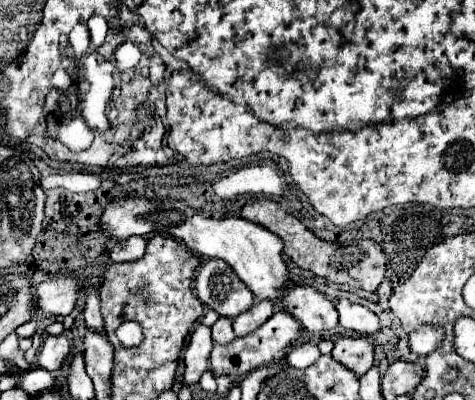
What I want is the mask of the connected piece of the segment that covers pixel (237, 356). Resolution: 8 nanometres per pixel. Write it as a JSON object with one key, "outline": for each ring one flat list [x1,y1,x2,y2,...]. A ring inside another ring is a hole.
{"outline":[[278,311,260,329,256,329,252,335,238,337,230,345,218,345,216,343,212,353,210,353,210,371,214,377,228,375,236,383,240,383,254,369,260,369,266,365,286,367,286,353,290,353,290,349,298,343,298,339,302,337,302,331,304,331,302,325,298,325,298,321,294,321,294,317,290,313]]}

